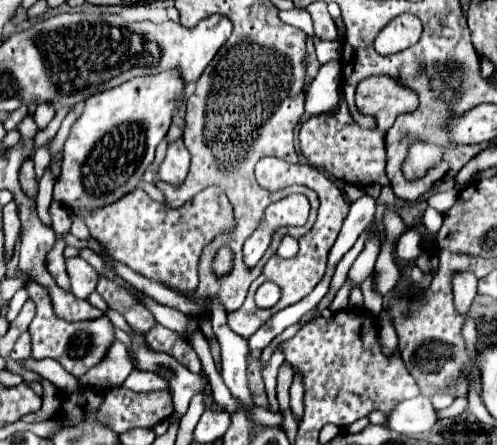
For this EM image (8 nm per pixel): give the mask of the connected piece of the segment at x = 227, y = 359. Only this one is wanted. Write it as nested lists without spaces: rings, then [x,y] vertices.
[[[218,299],[212,301],[208,307],[214,333],[218,337],[218,343],[222,347],[222,379],[226,387],[232,391],[234,397],[238,397],[246,407],[252,405],[248,383],[246,383],[246,357],[248,357],[248,341],[240,335],[236,335],[228,325],[224,325],[224,307]]]

